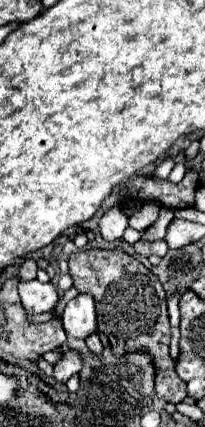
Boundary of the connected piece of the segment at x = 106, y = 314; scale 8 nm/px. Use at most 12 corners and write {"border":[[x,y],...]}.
{"border":[[119,248],[79,250],[69,274],[113,354],[147,350],[155,392],[187,384],[169,356],[165,290]]}

